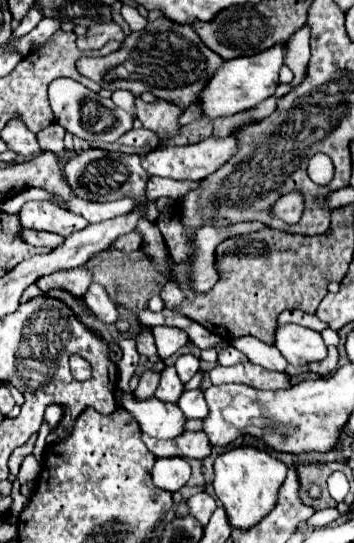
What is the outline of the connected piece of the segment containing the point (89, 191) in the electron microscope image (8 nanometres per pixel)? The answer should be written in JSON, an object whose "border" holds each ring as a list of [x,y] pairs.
{"border":[[[85,150],[73,156],[67,166],[65,174],[73,192],[91,202],[113,202],[125,196],[135,198],[141,204],[141,196],[145,192],[145,184],[149,174],[141,166],[141,158],[137,154],[123,154],[123,152],[105,152],[105,150]]]}

